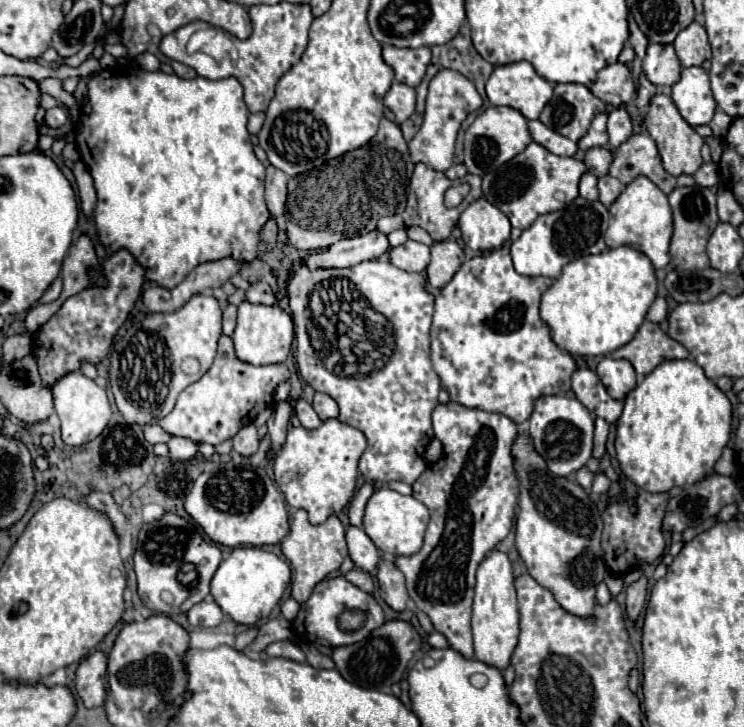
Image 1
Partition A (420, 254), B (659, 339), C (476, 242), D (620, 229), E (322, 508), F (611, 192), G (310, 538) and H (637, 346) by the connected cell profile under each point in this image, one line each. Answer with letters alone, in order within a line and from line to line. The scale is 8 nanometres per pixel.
A
B H
C
D
E
F
G

